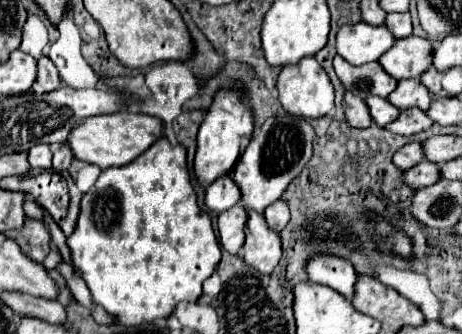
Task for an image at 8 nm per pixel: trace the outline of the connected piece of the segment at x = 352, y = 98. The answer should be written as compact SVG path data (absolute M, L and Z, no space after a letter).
M345 92L345 114L351 126L367 128L371 124L371 114L367 112L367 102L353 92Z

